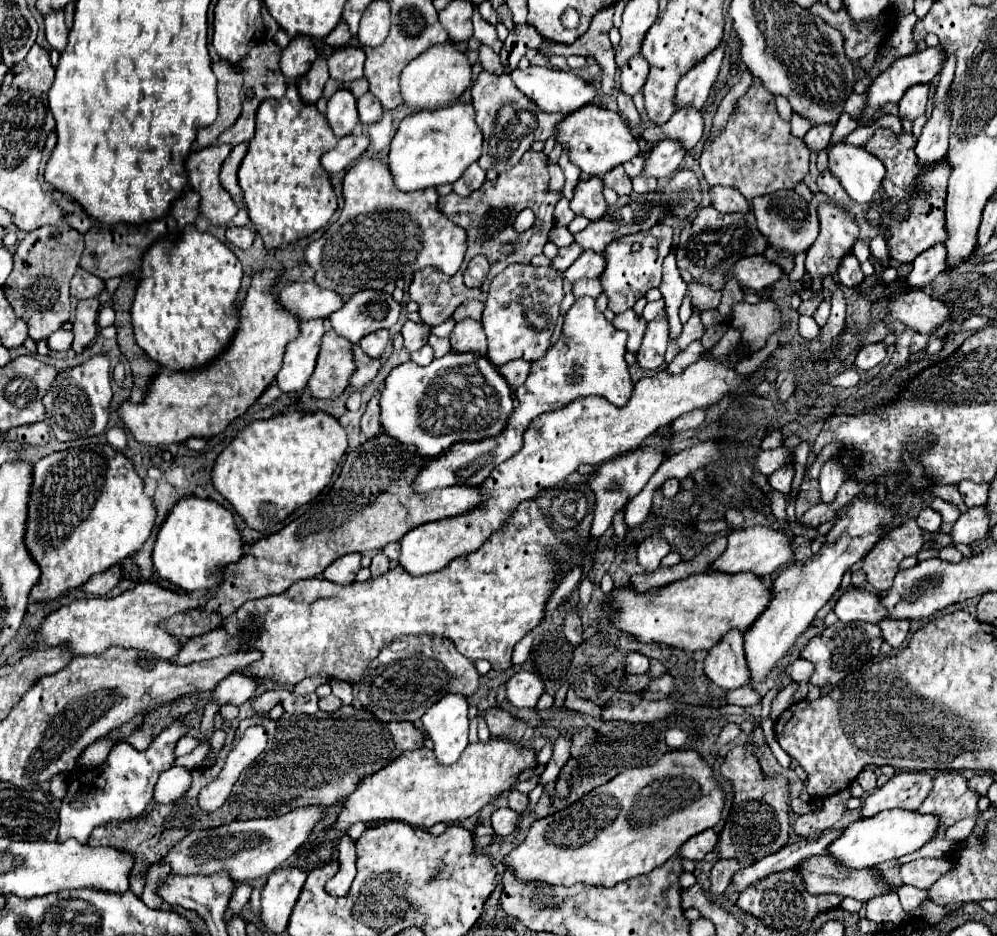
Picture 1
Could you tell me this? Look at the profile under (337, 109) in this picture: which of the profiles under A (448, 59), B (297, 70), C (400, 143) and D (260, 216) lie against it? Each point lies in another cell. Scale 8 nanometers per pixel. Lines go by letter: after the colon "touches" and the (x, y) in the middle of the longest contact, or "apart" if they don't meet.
A: apart
B: apart
C: apart
D: touches (330, 127)

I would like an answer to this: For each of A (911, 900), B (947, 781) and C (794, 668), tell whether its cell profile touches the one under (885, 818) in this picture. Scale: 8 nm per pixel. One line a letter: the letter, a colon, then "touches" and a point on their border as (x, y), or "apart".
A: apart
B: touches (931, 813)
C: apart

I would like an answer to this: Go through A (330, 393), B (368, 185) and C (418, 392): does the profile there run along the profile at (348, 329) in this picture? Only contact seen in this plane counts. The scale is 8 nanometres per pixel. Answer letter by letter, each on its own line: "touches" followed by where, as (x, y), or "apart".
A: touches (341, 334)
B: touches (366, 289)
C: apart

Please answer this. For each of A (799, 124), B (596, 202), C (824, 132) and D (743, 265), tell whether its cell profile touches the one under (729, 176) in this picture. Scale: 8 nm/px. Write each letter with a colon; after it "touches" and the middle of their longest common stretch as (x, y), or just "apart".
A: touches (792, 133)
B: apart
C: touches (805, 146)
D: apart

